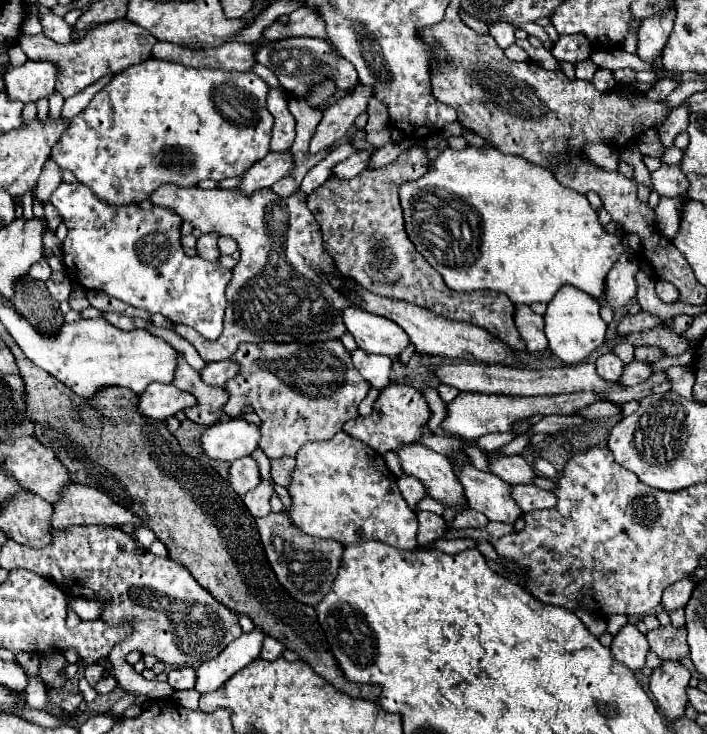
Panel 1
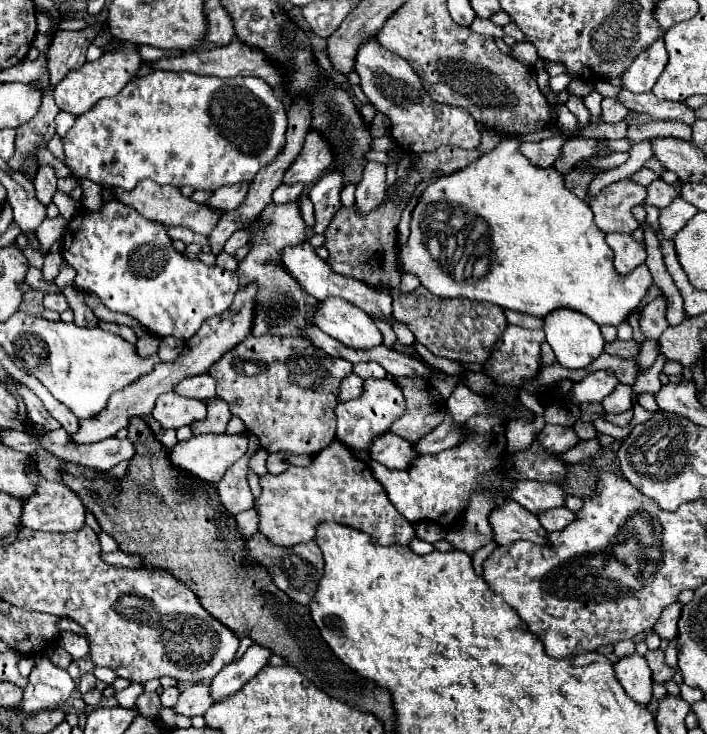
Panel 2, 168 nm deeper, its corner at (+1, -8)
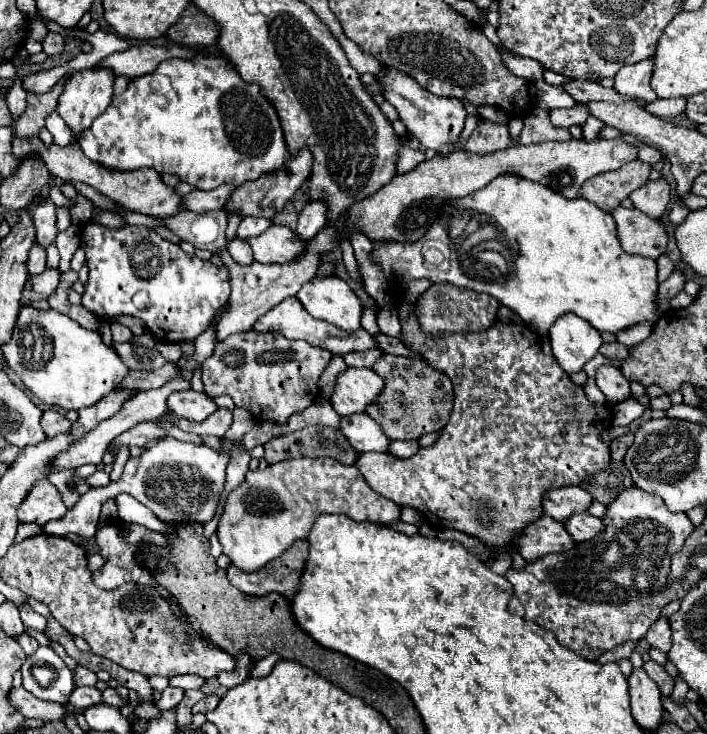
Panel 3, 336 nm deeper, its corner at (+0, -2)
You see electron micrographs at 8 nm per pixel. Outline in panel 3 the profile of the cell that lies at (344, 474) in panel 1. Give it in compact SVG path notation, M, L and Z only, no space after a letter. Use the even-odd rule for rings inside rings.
M295 458L277 462L265 470L247 472L245 480L227 496L227 504L219 518L217 538L223 546L223 554L233 566L245 572L257 572L269 560L285 552L295 540L307 538L313 522L323 512L345 514L357 522L369 520L387 524L399 520L401 508L375 494L357 466L345 466L333 458ZM253 490L269 492L271 498L253 496Z

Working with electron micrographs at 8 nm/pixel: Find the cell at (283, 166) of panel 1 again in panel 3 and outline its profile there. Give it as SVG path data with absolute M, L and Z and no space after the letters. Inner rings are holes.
M219 186L215 190L193 190L187 196L183 196L185 210L191 212L207 212L207 210L221 210L229 196L233 192L233 186Z

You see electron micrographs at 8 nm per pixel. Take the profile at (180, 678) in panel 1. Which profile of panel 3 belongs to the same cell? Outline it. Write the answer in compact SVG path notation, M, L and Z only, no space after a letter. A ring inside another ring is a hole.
M165 688L163 690L163 694L161 694L161 700L155 704L159 710L171 710L171 708L175 708L181 700L183 700L183 690L179 690L179 688Z

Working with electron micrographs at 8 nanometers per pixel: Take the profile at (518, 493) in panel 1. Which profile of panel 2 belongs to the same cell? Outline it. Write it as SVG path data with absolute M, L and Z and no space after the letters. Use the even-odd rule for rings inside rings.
M554 508L552 512L540 512L538 520L548 532L556 532L566 528L574 520L574 512L570 512L568 508Z

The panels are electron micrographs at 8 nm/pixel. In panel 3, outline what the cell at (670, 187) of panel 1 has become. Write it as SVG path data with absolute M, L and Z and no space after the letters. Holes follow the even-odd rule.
M663 178L649 180L641 188L633 190L629 194L629 198L637 210L641 210L643 214L647 214L651 218L659 218L659 216L663 216L663 212L667 210L667 204L669 204L669 184Z

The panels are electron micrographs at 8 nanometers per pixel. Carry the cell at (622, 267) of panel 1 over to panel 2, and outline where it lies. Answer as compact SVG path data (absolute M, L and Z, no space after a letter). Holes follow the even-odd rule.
M606 234L606 244L614 250L614 268L620 276L628 276L636 266L644 264L646 250L642 242L634 242L630 234Z

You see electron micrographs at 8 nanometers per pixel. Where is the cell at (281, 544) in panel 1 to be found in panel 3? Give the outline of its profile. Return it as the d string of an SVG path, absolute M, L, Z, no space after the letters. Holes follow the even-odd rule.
M297 540L293 542L293 546L289 546L289 550L285 550L285 554L281 554L281 558L275 558L263 570L241 572L239 568L229 566L227 578L243 594L265 596L277 592L291 600L293 594L297 592L305 558L307 558L307 542Z

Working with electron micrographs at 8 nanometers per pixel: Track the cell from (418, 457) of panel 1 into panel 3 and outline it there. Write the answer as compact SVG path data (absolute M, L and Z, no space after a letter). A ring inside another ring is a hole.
M367 414L341 418L341 432L345 434L345 438L349 438L349 444L357 452L387 452L391 442L381 426L377 426L377 422L373 422L373 418L369 418Z

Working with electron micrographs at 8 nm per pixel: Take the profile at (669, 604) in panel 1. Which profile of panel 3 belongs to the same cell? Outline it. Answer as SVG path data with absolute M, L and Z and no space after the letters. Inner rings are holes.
M659 618L647 632L645 640L649 642L651 648L661 650L661 652L669 652L671 648L671 628L669 628L669 620L667 618Z

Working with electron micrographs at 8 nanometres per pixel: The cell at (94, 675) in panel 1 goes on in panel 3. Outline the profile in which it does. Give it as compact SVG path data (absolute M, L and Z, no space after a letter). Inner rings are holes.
M75 666L73 678L75 678L75 686L95 686L97 682L97 676L83 666Z

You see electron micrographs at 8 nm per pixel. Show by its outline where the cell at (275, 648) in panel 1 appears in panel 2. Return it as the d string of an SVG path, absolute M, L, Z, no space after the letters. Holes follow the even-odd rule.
M252 644L240 660L228 664L210 684L214 702L218 702L224 696L230 696L232 692L238 692L248 680L252 680L268 664L270 654L272 652L268 648Z

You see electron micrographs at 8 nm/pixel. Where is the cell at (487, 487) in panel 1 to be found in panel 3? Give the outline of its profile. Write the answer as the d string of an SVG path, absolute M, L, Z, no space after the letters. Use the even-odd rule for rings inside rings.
M543 516L525 528L525 532L517 538L517 546L525 562L535 562L545 554L559 554L571 550L575 542L561 522Z

